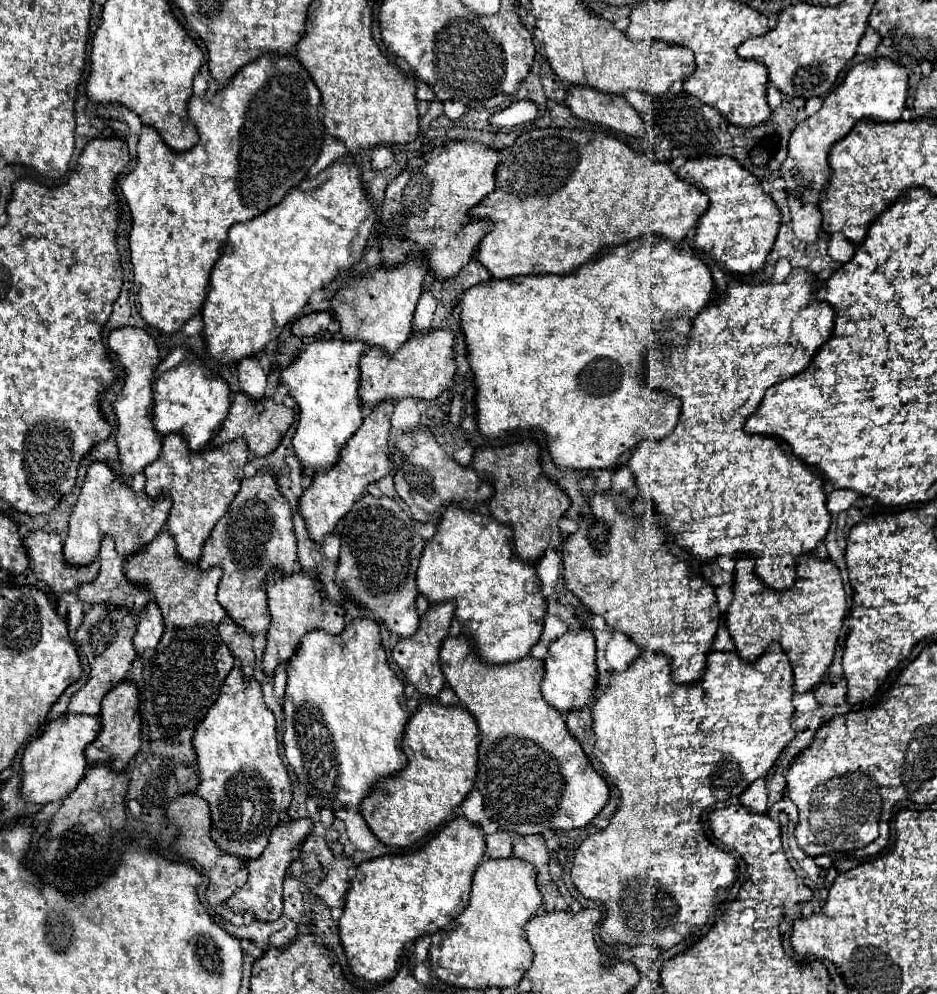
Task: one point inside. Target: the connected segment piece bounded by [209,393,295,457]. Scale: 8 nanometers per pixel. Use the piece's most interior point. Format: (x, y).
(262, 423)

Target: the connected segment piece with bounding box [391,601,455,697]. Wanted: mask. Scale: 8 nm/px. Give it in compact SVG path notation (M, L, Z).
M453 601L431 605L429 611L421 617L421 625L419 625L417 633L409 639L399 639L399 643L395 645L395 649L391 653L395 665L405 675L405 681L411 683L419 693L423 693L427 697L437 697L439 691L445 687L445 677L439 667L439 649L441 649L443 639L449 635L449 627L453 621L453 609L455 609Z

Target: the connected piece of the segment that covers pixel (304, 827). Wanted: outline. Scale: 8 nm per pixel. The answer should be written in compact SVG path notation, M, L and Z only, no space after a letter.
M299 819L299 821L289 821L287 825L279 823L273 829L273 835L269 837L269 845L265 847L265 851L261 853L261 859L249 861L247 869L249 869L249 879L245 883L245 887L241 891L237 891L231 899L225 901L225 907L233 913L253 913L253 917L257 921L275 921L281 917L283 913L283 879L285 873L289 869L289 865L293 861L299 859L301 853L301 843L305 841L305 837L313 831L313 821L311 819Z

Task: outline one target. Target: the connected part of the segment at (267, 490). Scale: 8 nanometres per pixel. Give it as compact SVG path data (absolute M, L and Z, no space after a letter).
M261 469L253 477L243 479L241 489L235 495L233 503L229 505L225 515L217 521L217 525L213 527L213 531L203 547L203 555L197 563L197 567L201 571L207 571L211 567L219 567L223 571L223 577L219 581L217 599L219 599L221 607L227 611L227 615L233 617L233 621L251 637L255 637L259 633L267 635L267 631L271 627L271 615L267 609L267 595L265 595L265 579L273 571L283 571L285 575L293 575L295 563L297 563L297 545L295 543L297 543L297 539L293 535L291 507L289 507L287 499L279 493L271 471Z

